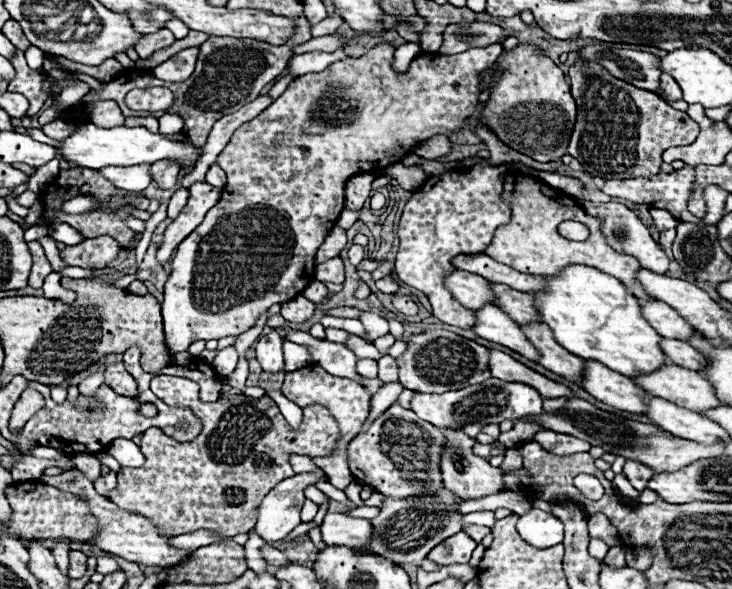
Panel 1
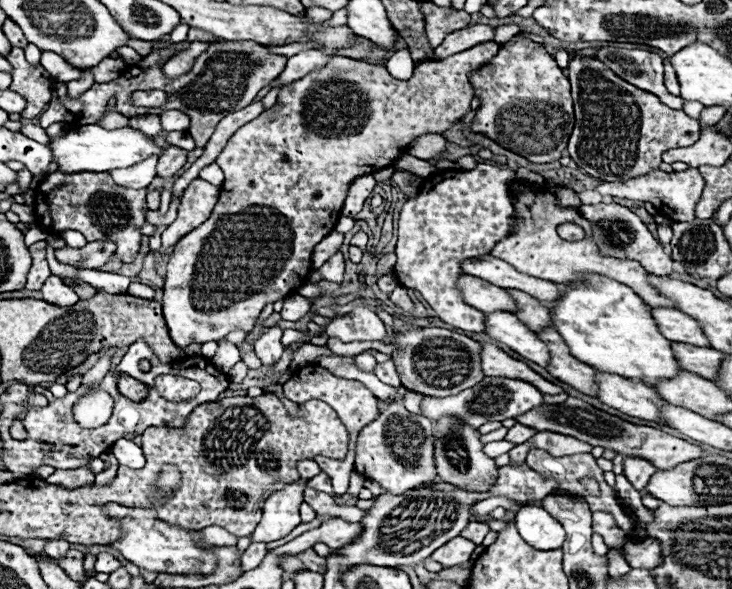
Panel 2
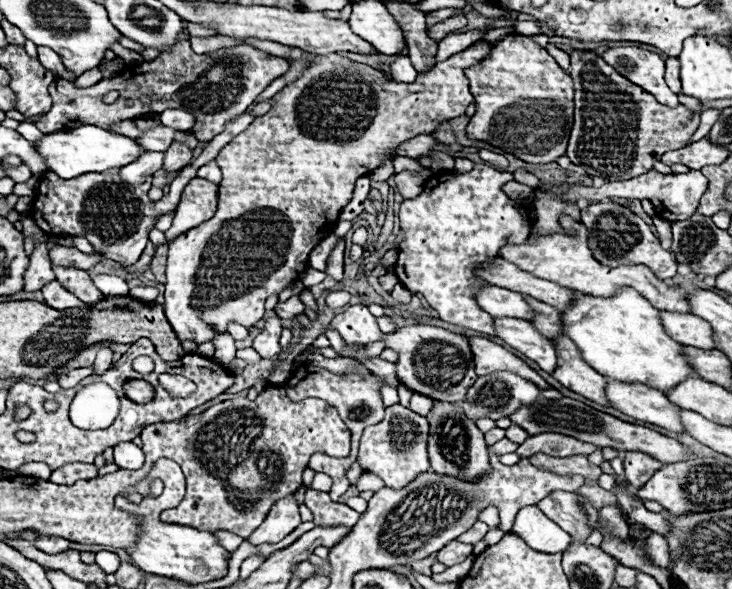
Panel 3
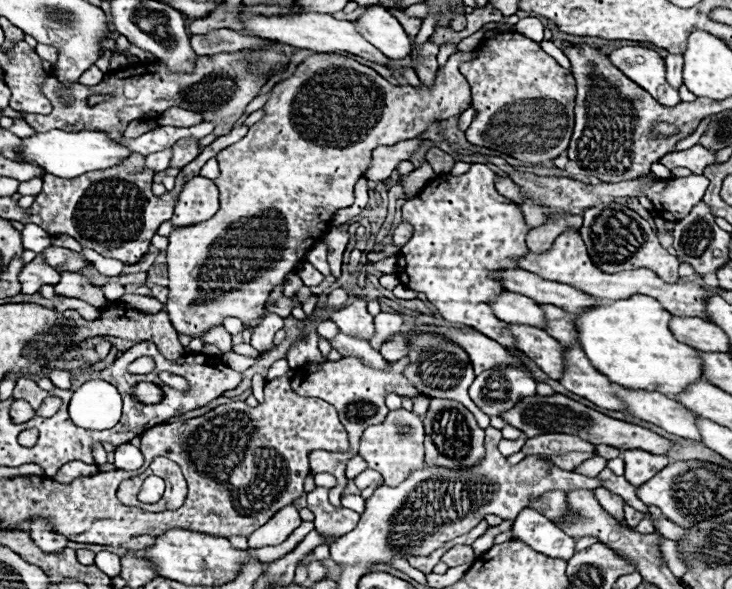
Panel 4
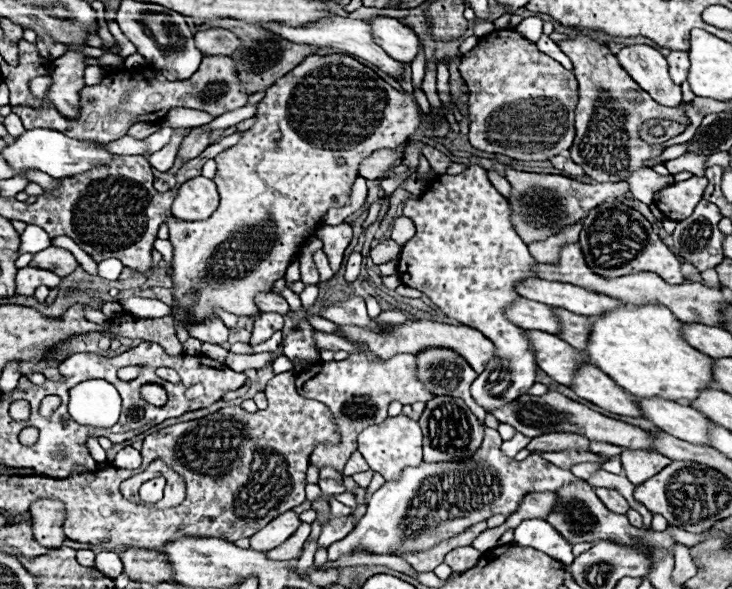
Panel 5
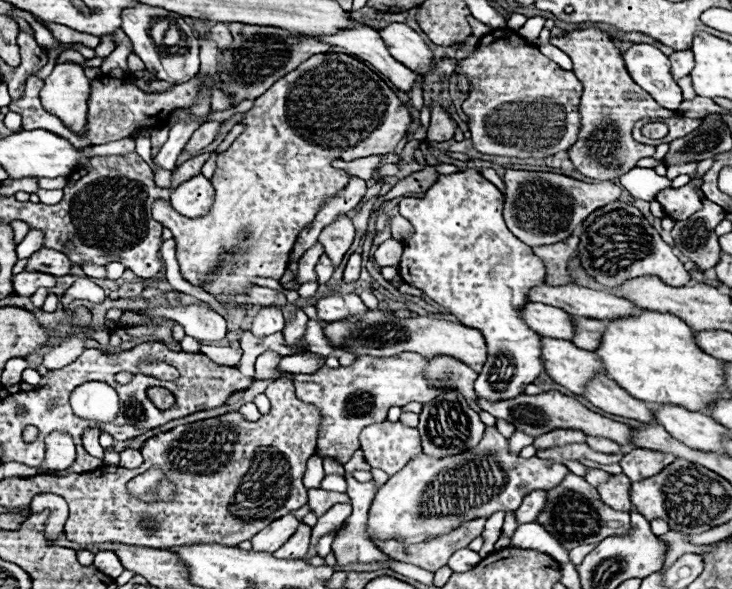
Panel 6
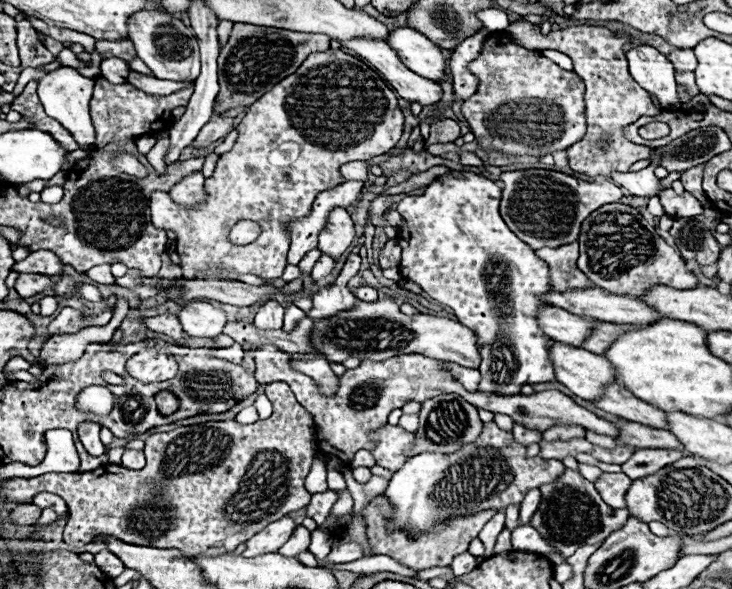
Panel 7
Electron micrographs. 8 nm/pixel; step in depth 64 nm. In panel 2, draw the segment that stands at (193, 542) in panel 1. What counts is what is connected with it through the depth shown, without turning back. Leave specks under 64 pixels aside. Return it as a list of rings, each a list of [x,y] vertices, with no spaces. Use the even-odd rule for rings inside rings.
[[[210,526],[210,528],[200,530],[200,536],[202,536],[202,542],[210,544],[210,546],[232,546],[238,540],[234,534],[226,532],[224,528],[218,528],[218,526]]]

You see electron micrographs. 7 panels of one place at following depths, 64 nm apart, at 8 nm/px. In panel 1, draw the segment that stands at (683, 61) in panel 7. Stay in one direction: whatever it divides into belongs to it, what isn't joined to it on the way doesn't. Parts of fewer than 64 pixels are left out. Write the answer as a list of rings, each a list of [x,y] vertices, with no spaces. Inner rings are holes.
[[[662,74],[660,76],[660,88],[658,88],[658,92],[664,92],[664,94],[660,94],[662,98],[666,98],[666,100],[682,100],[682,94],[680,94],[680,88],[678,88],[678,84],[674,82],[674,78],[672,76],[666,76],[666,74]]]

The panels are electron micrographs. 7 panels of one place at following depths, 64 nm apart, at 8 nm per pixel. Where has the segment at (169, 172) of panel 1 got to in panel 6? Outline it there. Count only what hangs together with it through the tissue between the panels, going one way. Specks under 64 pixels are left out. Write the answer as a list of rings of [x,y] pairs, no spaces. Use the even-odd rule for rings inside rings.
[[[204,122],[188,140],[188,144],[184,146],[184,152],[198,154],[202,148],[206,148],[216,138],[218,130],[220,130],[220,122]]]

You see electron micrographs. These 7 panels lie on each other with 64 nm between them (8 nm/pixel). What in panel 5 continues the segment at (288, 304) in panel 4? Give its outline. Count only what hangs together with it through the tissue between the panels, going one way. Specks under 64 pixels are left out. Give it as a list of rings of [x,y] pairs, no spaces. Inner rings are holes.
[[[274,292],[258,294],[258,308],[260,308],[262,312],[278,312],[278,314],[282,314],[282,316],[290,312],[288,302],[286,302],[282,296],[274,294]]]

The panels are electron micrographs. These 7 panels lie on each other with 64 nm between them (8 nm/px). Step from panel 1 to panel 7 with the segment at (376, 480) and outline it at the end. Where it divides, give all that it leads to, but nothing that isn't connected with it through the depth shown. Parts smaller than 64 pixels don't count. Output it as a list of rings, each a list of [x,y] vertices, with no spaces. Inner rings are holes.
[[[386,424],[370,434],[370,440],[374,442],[374,448],[370,450],[370,454],[374,456],[378,466],[390,472],[396,472],[408,460],[406,450],[414,446],[414,438],[416,434],[410,434],[400,426]]]

